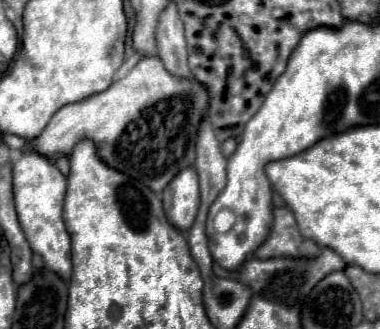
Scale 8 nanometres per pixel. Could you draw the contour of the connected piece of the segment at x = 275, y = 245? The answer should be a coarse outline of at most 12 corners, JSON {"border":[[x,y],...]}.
{"border":[[287,207],[273,209],[273,227],[257,259],[315,257]]}

